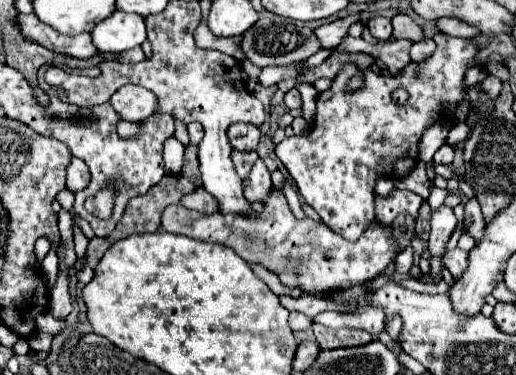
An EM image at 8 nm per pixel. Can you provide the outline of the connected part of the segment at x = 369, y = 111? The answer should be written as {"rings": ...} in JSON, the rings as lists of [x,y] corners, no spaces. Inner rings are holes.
{"rings":[[[436,33],[436,51],[420,63],[408,63],[396,75],[378,75],[372,69],[364,69],[364,85],[360,89],[348,91],[350,79],[358,73],[354,63],[346,65],[344,71],[336,75],[332,87],[322,91],[316,99],[316,115],[314,121],[302,135],[286,137],[282,143],[276,145],[276,155],[292,175],[294,183],[302,199],[322,217],[322,221],[340,237],[348,241],[358,241],[364,231],[376,221],[376,183],[382,177],[402,179],[412,173],[418,161],[418,145],[426,129],[448,121],[454,125],[452,113],[456,111],[458,103],[464,97],[464,75],[466,71],[476,65],[478,59],[478,45],[474,39],[458,39],[446,33]],[[396,87],[404,87],[408,91],[408,101],[404,105],[394,105],[390,93]]]}

